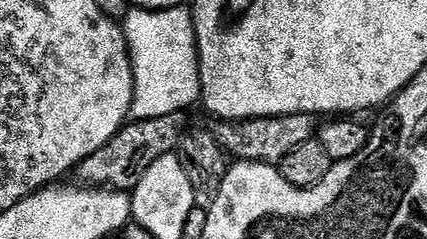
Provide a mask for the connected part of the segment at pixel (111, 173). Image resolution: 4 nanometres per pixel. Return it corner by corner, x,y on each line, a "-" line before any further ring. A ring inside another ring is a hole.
183,111
166,114
164,117
152,117
149,120
135,120
125,123
118,135
110,138
102,150
94,150
90,158
86,158
74,169
75,183
89,188
103,188
117,192
131,193
138,186
142,174
158,162
166,154
176,152
180,139
184,137
186,123

